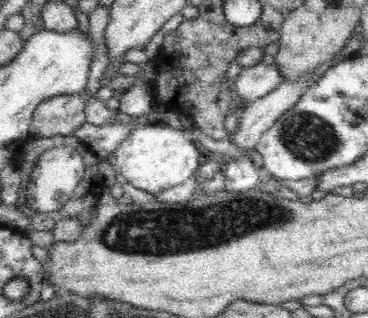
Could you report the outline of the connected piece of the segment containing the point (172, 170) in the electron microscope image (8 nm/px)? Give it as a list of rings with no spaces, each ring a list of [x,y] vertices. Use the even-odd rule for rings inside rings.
[[[167,124],[136,125],[111,158],[114,170],[120,172],[129,184],[152,194],[190,179],[204,160],[184,131]]]

